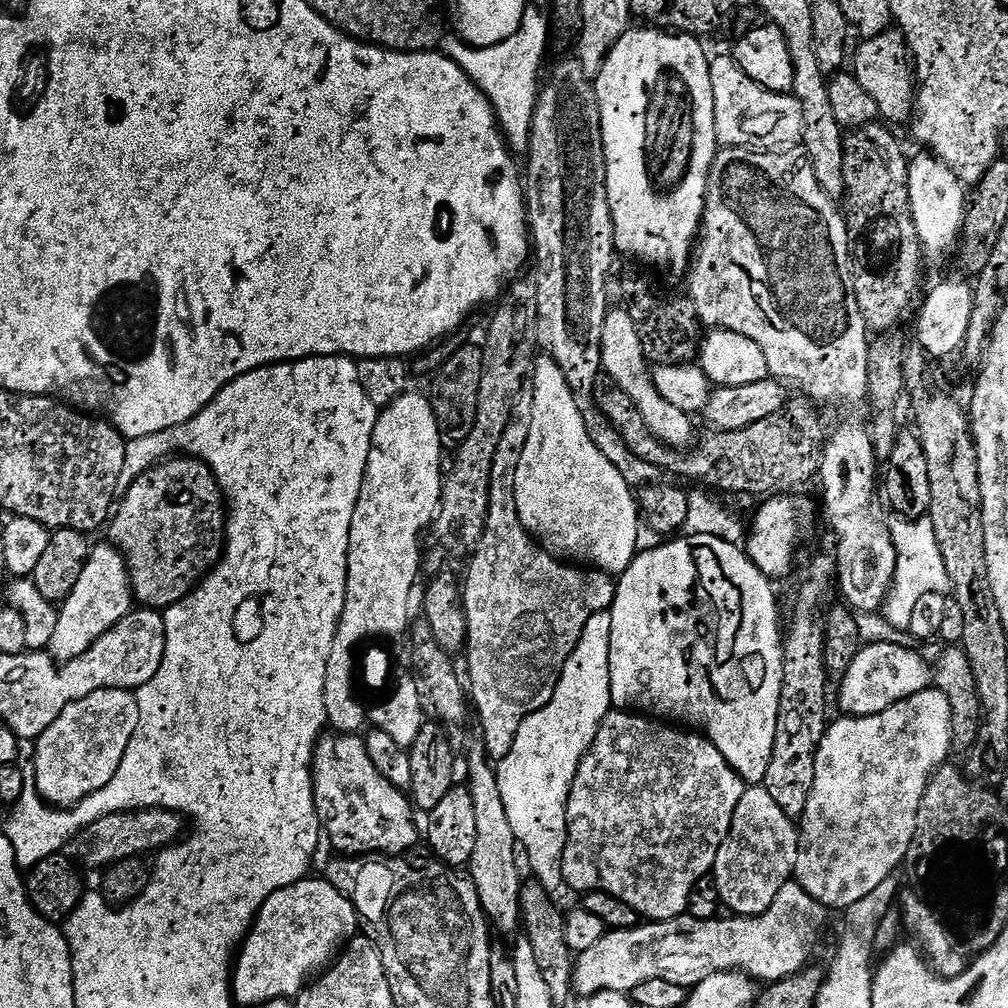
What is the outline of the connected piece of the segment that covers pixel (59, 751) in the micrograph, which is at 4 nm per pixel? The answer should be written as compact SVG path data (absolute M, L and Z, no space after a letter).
M104 689L97 693L96 708L89 711L83 703L68 704L62 714L35 741L35 783L41 799L52 806L67 809L82 798L102 790L118 770L122 754L136 733L138 706L131 691Z

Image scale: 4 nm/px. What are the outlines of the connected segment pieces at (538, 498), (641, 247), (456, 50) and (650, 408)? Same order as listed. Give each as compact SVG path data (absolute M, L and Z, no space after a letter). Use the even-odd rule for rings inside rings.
M537 355L530 373L530 392L531 388L532 413L526 417L528 433L512 474L512 497L518 518L528 535L535 538L545 552L561 561L591 566L609 574L623 574L638 555L636 539L640 536L640 524L642 528L642 513L634 490L590 440L585 413L580 410L566 374L551 356Z
M640 26L637 32L628 30L605 59L599 74L594 78L594 87L600 107L600 133L606 162L606 190L608 206L612 215L612 243L617 253L625 252L652 268L665 268L674 275L683 277L690 267L690 257L698 240L700 225L704 223L704 199L708 193L708 175L718 151L716 123L714 122L714 90L710 86L710 56L704 53L697 37L692 34L673 34L668 30L653 30Z
M525 7L518 27L511 34L505 35L497 44L488 44L485 48L471 48L460 40L449 39L446 44L447 55L455 60L482 90L496 112L496 123L504 134L505 141L513 153L524 154L528 142L532 139L532 119L536 109L540 59L544 56L544 47L548 44L548 24L544 21L543 11L539 7Z
M609 311L608 316L604 319L604 333L600 339L600 347L602 349L603 371L611 377L612 382L621 390L630 394L632 407L640 411L648 431L661 444L666 444L673 450L687 449L693 443L693 417L689 413L678 410L678 406L670 406L670 402L666 402L666 398L662 398L662 394L658 394L650 375L649 365L644 359L640 335L632 321L631 311Z

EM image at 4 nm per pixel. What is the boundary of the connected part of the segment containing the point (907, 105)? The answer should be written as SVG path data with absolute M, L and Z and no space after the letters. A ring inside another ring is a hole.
M899 30L879 32L859 41L856 57L851 57L850 68L870 97L874 98L879 115L889 125L907 125L914 116L914 72L910 67L908 44Z

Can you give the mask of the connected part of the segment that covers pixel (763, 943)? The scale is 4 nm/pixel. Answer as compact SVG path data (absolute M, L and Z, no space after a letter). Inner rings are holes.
M789 882L778 890L778 898L760 916L733 915L732 920L696 920L689 914L675 916L673 920L657 920L640 922L635 927L617 928L605 931L604 936L590 950L579 953L575 957L572 970L572 982L577 993L584 998L598 994L599 991L618 991L630 994L642 982L661 980L674 986L682 986L691 990L704 978L715 972L728 969L739 969L748 973L757 982L775 982L785 980L788 976L809 967L812 951L820 940L820 931L824 928L824 905L818 903L813 896L795 882Z

